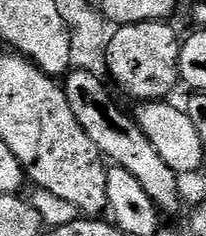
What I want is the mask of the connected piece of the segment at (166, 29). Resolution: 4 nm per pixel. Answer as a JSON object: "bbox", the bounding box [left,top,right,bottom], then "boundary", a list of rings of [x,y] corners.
{"bbox":[106,21,182,103],"boundary":[[[145,21],[119,25],[110,33],[106,66],[108,77],[119,85],[134,103],[160,101],[169,98],[174,88],[179,88],[178,60],[182,41],[176,30],[166,21]]]}

